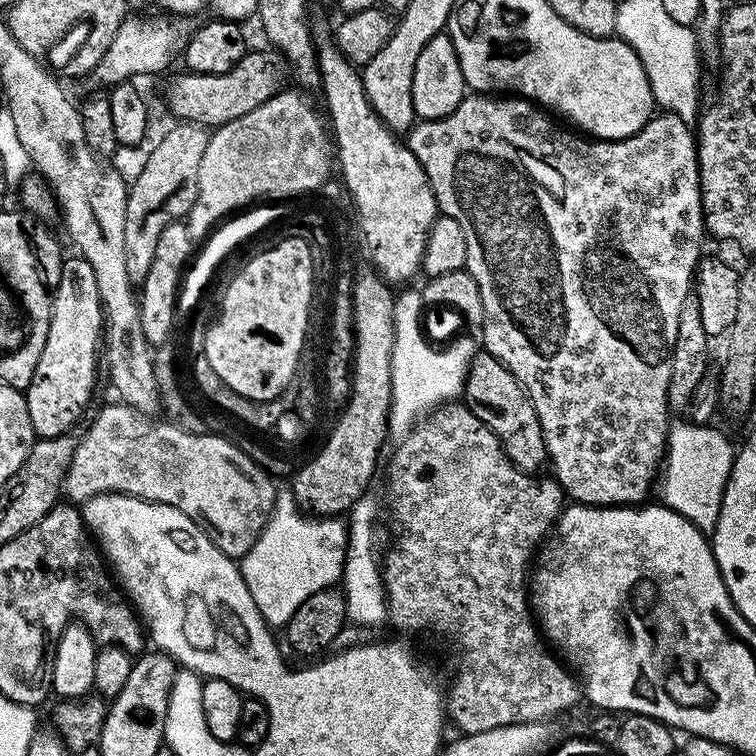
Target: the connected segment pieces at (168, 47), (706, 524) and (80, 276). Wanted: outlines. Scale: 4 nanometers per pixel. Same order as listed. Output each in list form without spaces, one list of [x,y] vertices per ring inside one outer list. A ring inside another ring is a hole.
[[[134,16],[125,17],[122,26],[118,28],[118,33],[109,41],[99,62],[91,69],[90,75],[93,80],[112,88],[136,78],[132,76],[156,74],[166,69],[175,54],[177,57],[183,51],[188,43],[188,37],[192,36],[198,27],[193,17],[172,16],[168,19],[170,20],[156,16],[140,20]]]
[[[704,424],[671,425],[668,433],[666,459],[662,465],[664,496],[667,507],[685,516],[696,529],[710,534],[716,528],[722,510],[722,498],[732,476],[734,444],[716,428]]]
[[[65,259],[60,266],[60,281],[52,297],[52,321],[34,378],[24,392],[26,410],[37,437],[49,440],[71,433],[84,416],[92,391],[96,388],[96,351],[102,348],[105,308],[100,301],[98,279],[90,262]]]

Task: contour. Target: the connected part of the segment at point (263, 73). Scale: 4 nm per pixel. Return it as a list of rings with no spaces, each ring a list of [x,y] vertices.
[[[279,52],[244,53],[242,62],[234,66],[234,70],[226,70],[226,74],[183,74],[172,84],[172,101],[168,108],[180,122],[201,125],[209,130],[221,128],[226,122],[234,122],[234,118],[242,118],[242,114],[250,114],[250,110],[258,110],[262,102],[285,87],[286,65]]]

